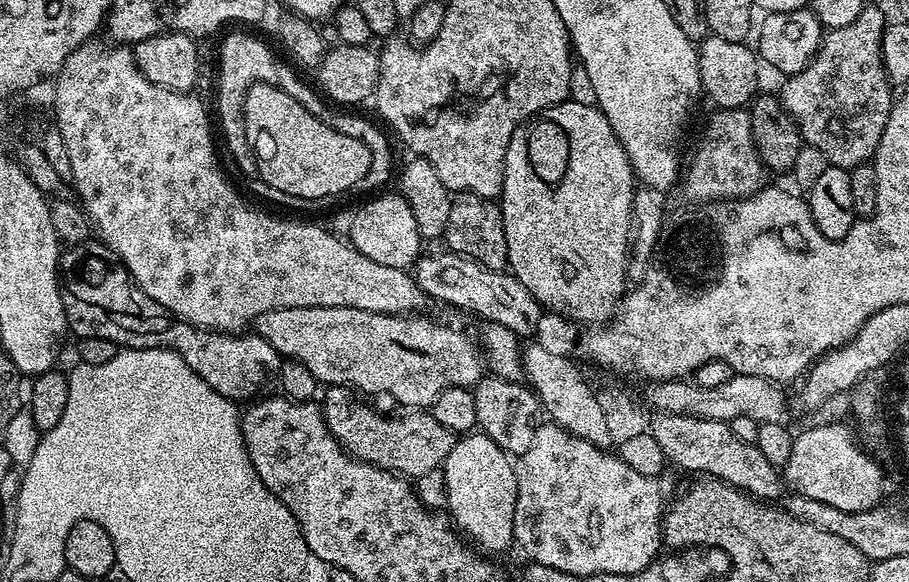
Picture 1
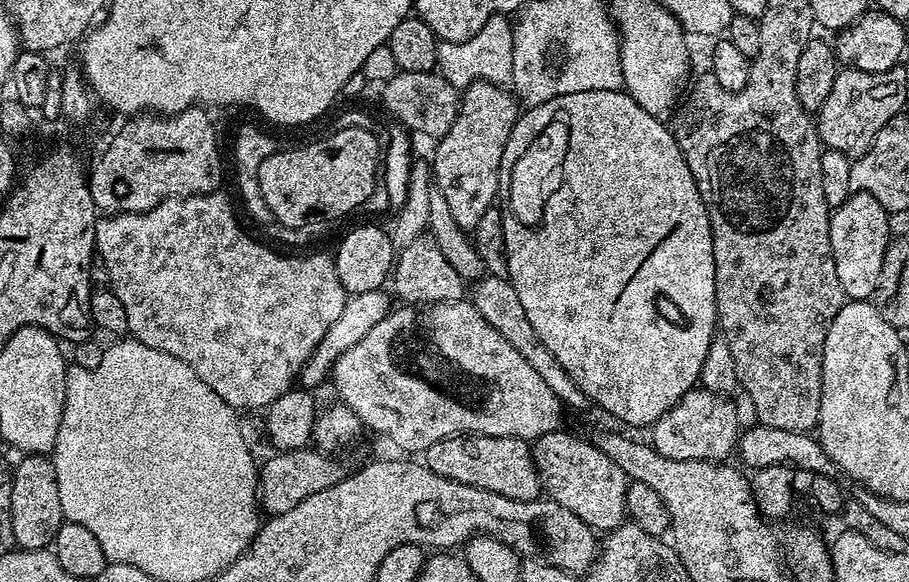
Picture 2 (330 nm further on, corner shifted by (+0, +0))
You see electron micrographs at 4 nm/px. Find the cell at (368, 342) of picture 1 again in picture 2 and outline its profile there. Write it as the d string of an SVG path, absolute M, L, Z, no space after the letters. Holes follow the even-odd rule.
M467 299L455 300L449 304L435 305L431 309L432 333L429 336L423 336L420 333L420 322L416 318L417 309L408 306L403 310L405 312L401 320L396 310L388 313L388 316L382 318L360 342L355 343L350 350L346 350L332 368L330 384L333 384L336 388L339 401L351 409L355 416L359 418L361 425L372 428L373 433L390 436L408 454L416 454L412 452L425 453L434 443L457 435L518 437L521 440L532 442L536 438L555 432L561 427L560 422L564 405L550 389L550 386L546 385L546 382L542 382L542 374L538 374L538 370L534 370L534 366L530 366L530 362L526 362L526 358L522 358L522 354L518 354L518 350L514 350L514 346L510 346L510 342L506 342L506 338L502 338L502 334L498 334L498 330L494 330L494 326L490 326L490 322L486 322L486 318L482 318L482 314L478 314L476 307ZM360 384L400 384L400 400L360 400Z

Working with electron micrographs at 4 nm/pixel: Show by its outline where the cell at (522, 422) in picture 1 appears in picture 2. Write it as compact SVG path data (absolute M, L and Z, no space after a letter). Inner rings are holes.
M565 430L547 433L535 439L531 445L532 461L540 474L543 491L551 499L578 514L597 533L607 534L625 523L628 507L626 490L629 479L602 450L596 448L591 439L579 440Z

